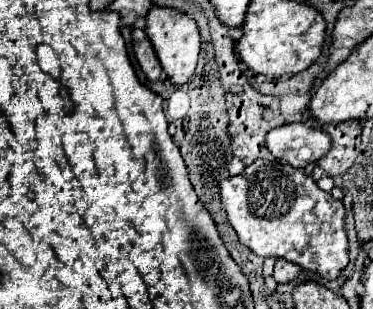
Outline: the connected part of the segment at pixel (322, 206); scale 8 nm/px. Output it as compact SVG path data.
M259 159L245 167L243 173L219 183L219 193L239 241L259 257L287 259L307 271L319 273L325 281L337 279L347 267L349 239L345 233L343 201L321 191L301 167Z

